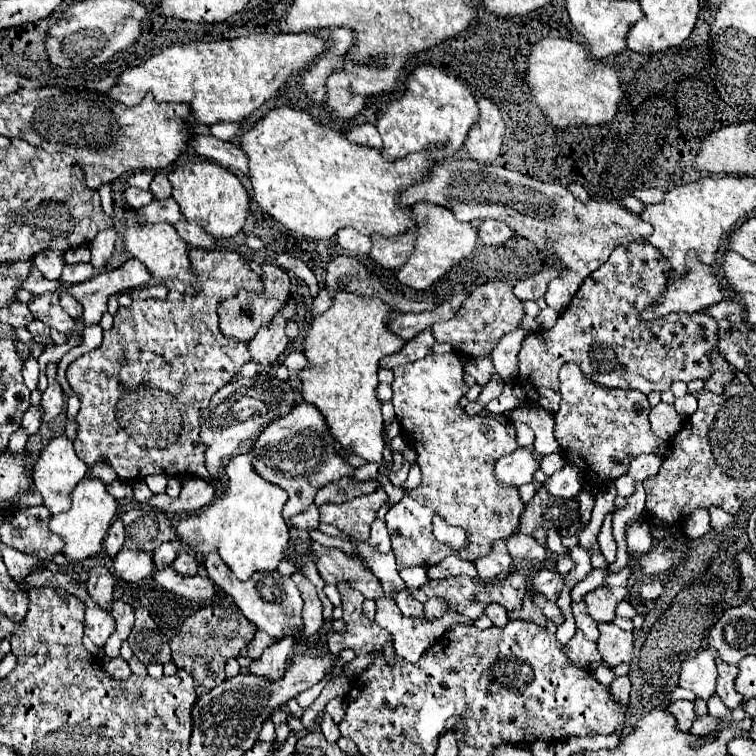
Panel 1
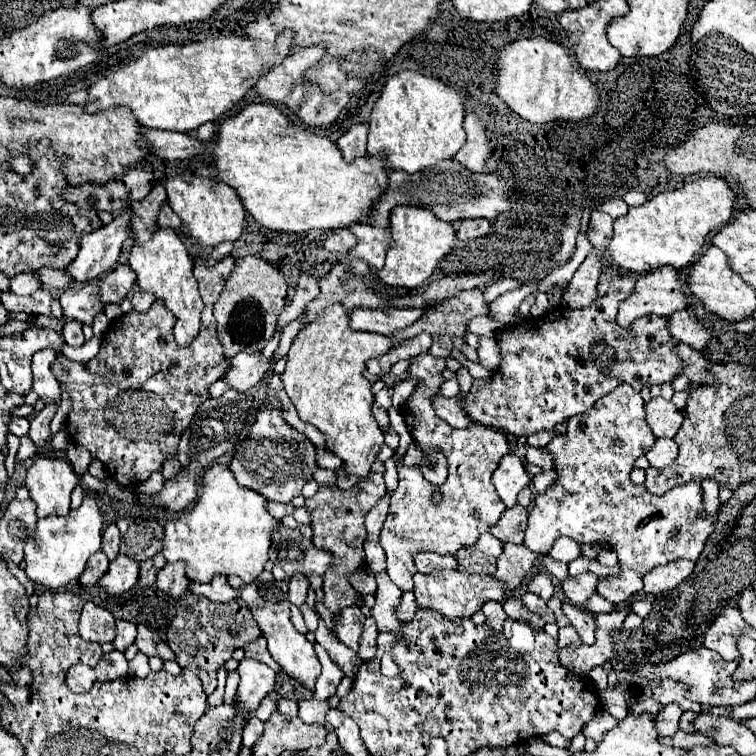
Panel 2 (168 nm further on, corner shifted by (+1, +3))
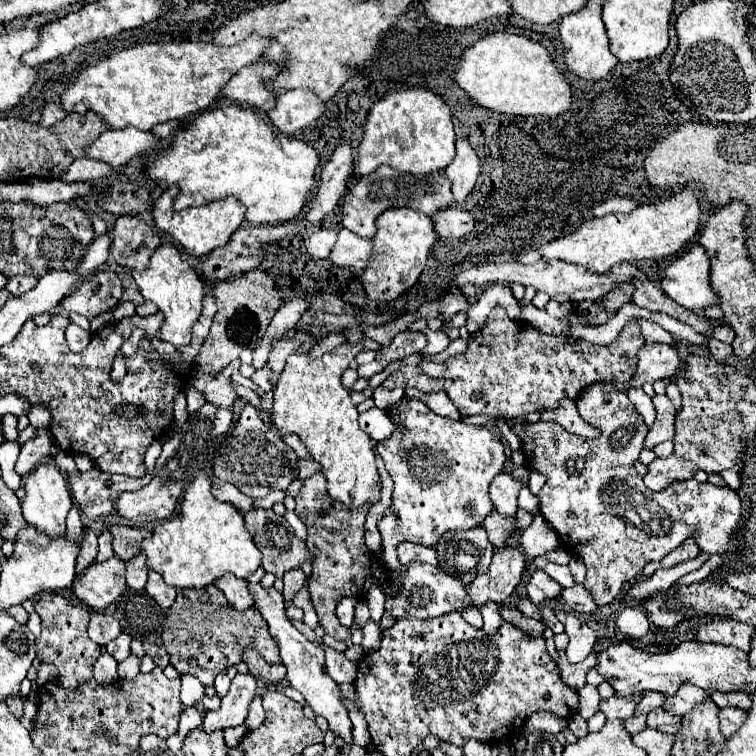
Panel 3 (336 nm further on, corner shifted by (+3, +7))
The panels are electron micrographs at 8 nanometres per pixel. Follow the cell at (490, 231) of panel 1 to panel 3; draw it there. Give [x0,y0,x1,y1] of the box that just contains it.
[432,208,474,238]

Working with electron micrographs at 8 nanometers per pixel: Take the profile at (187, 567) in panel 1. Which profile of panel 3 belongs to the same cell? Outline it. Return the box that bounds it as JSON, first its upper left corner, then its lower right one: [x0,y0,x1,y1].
[146,570,178,608]

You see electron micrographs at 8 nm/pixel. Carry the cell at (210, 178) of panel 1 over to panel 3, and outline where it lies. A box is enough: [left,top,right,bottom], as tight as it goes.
[154,186,244,256]

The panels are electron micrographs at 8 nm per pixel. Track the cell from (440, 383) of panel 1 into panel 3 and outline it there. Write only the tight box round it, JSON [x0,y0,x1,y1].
[378,400,506,576]

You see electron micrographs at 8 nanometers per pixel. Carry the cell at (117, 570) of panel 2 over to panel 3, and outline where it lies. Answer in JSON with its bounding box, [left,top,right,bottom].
[72,556,126,608]

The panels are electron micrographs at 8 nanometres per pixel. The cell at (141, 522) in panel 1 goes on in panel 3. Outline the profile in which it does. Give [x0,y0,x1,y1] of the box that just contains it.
[110,524,148,562]

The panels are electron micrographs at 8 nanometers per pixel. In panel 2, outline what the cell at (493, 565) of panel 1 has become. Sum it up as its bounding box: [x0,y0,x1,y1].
[454,532,502,576]

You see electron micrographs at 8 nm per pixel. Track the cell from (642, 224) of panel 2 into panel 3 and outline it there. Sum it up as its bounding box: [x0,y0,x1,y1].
[540,188,702,274]

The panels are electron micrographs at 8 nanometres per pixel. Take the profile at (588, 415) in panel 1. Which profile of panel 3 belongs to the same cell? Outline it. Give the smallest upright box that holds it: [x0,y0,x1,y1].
[512,382,740,606]

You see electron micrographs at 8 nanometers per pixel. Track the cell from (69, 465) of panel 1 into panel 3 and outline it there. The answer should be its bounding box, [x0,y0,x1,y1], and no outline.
[22,464,72,538]

